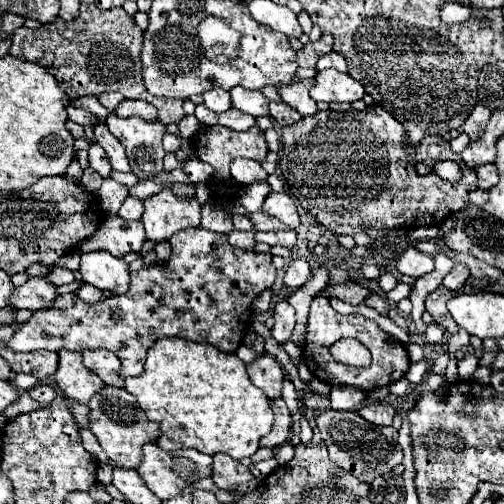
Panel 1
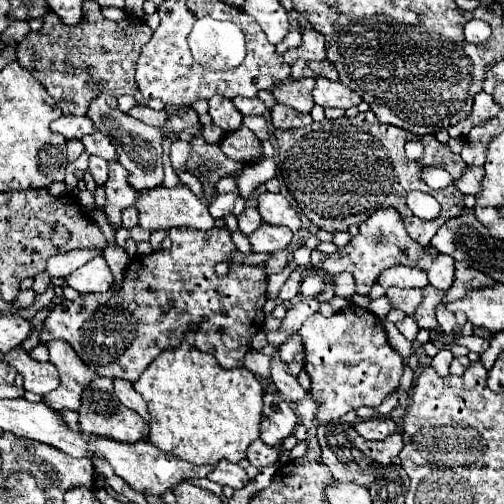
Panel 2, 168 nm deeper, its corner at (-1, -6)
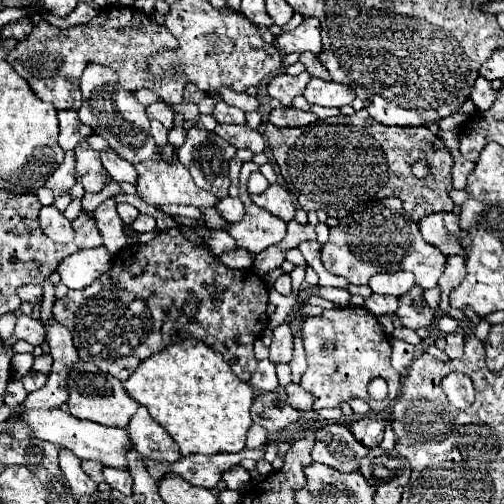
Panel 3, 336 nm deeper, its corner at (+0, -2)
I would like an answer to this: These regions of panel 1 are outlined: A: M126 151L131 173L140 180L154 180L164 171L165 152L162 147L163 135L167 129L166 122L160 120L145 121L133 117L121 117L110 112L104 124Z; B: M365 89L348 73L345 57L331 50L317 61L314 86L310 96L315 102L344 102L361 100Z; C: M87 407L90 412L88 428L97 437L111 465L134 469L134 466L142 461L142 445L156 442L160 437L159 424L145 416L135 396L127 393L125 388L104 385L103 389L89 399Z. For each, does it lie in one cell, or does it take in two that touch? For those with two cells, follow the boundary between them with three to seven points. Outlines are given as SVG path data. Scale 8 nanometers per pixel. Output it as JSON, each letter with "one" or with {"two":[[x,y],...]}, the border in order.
{"A":"one","B":{"two":[[316,72],[328,67],[334,67],[347,72]]},"C":"one"}

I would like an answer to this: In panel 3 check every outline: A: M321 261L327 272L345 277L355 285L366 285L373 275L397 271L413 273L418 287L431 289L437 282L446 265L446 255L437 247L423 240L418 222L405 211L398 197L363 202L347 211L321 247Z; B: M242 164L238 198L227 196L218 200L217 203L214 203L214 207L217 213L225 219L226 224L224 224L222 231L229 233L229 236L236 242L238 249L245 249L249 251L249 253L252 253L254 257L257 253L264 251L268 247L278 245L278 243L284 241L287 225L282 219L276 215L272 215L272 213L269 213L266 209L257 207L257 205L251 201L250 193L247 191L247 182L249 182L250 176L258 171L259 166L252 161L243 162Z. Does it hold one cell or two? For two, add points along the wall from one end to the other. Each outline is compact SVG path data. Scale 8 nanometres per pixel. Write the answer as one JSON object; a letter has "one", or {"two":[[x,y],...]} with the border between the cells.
{"A":"one","B":{"two":[[237,198],[244,207],[244,214],[235,222],[228,222],[226,224]]}}

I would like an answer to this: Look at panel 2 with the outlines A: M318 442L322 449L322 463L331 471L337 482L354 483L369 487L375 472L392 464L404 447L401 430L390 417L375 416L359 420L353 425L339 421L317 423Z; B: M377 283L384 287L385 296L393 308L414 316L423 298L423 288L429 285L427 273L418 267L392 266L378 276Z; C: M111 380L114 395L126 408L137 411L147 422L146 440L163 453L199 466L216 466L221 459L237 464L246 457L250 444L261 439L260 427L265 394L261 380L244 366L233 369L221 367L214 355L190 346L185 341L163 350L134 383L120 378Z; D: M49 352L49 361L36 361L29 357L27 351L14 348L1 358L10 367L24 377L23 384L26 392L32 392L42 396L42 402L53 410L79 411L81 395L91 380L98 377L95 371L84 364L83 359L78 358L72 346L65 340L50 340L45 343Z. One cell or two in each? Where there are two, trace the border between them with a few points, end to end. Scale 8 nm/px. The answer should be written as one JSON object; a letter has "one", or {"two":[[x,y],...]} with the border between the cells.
{"A":{"two":[[353,425],[364,438],[369,440],[379,440],[398,428]]},"B":{"two":[[422,288],[399,287],[395,285],[385,289]]},"C":{"two":[[133,383],[133,388],[146,405],[148,413],[147,422]]},"D":{"two":[[49,360],[57,371],[59,382],[42,396]]}}

